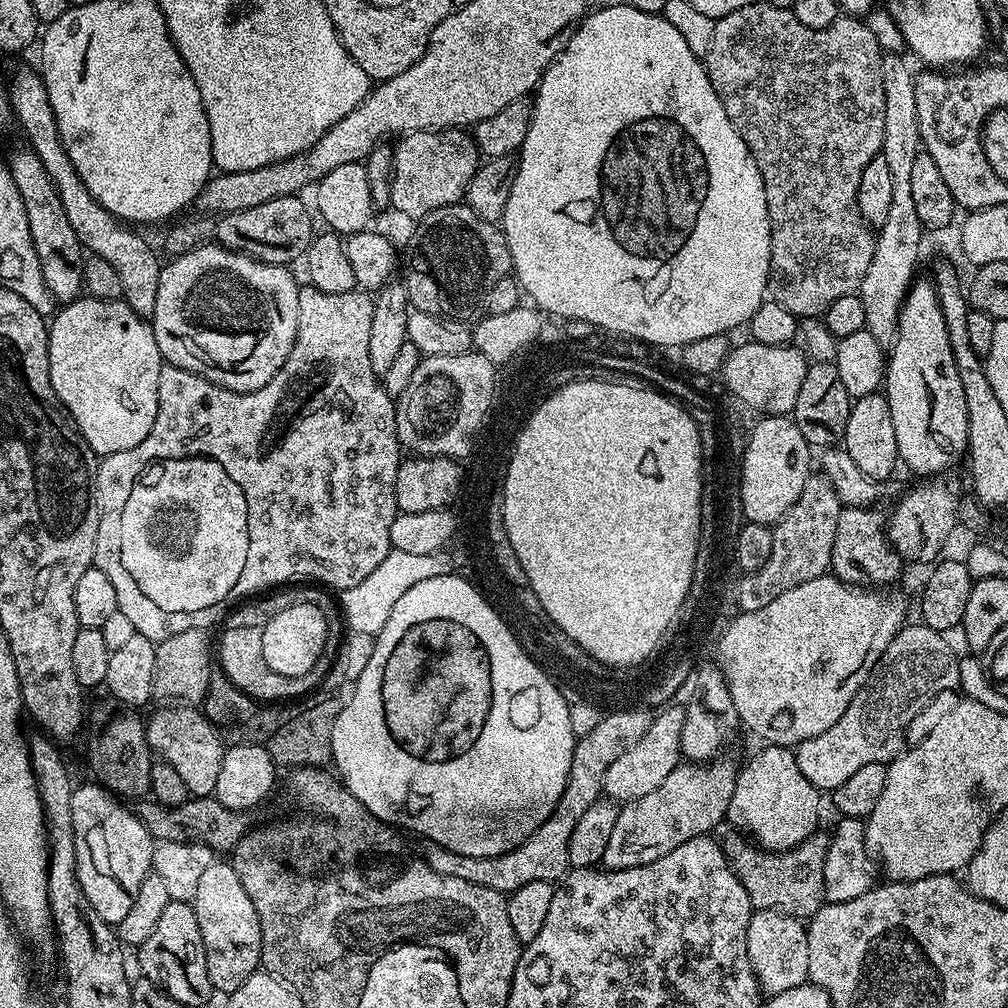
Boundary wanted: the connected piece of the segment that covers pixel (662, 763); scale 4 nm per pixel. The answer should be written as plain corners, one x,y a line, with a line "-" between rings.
668,706
657,711
653,715
650,730
646,730
646,734
642,734
642,738
638,738
638,742
634,742
630,750
614,758
614,763
610,766
610,770
606,770
604,779
603,795
607,799
627,802
643,798
646,794
650,794
650,790
658,790
658,786
662,786
663,780
666,779
666,774
673,772
676,765
681,763
680,743
684,709
680,706
672,707

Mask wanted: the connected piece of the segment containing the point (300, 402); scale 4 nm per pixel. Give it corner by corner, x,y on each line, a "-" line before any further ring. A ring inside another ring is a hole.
304,286
298,294
296,341
282,370
278,370
266,386
253,392
235,392
220,388
185,368
170,363
161,367
158,374
158,418
154,418
150,434
130,450
103,457
96,470
96,501
100,517
94,566
110,578
114,594
118,594
118,611
130,618
138,634
159,642
174,638
174,634
182,634
182,630
211,629
211,624
237,602
293,582
319,582
321,585
329,584
324,586
335,590
358,586
358,582
369,577
381,565
386,554
393,551
390,526
394,526
394,518
398,515
396,475
400,469
402,449
396,433
393,397
385,392
383,383
370,366
370,322
373,319
374,300
367,291
326,294
326,290

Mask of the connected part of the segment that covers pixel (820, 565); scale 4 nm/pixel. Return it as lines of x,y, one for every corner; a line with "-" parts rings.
823,474
809,475
798,502
772,528
774,546
770,549
770,558
758,570
741,575
740,585
734,588
735,601
740,612
762,610
774,598
779,598
785,590
794,590
810,578
825,575
832,566
834,550
834,530
838,530
838,514
842,505
838,494
828,485

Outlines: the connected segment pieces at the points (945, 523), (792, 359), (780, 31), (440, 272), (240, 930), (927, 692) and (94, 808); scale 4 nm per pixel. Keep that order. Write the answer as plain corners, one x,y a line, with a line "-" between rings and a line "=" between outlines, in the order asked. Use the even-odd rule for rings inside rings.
924,478
916,483
920,484
914,485
909,492
907,489
895,501
896,509
893,510
892,516
890,512
887,517
888,541
899,554
901,561
908,563
909,560
912,564
928,566
941,555
939,552
947,546
948,539
956,528
958,505
961,503
960,492
954,485
947,484
944,478
=
747,343
737,348
735,345
728,353
722,369
724,384
729,388
727,391
746,402
753,413
769,416
791,414
798,402
798,390
802,390
802,378
806,378
808,373
808,356
796,346
=
749,2
746,6
742,6
738,10
734,10
730,14
719,17
714,26
714,35
710,37
710,50
704,57
704,69
708,72
710,82
714,86
714,90
718,94
718,98
722,102
723,108
726,109
726,118
730,118
730,122
734,122
734,130
738,130
738,134
742,134
742,138
746,142
746,146
752,152
754,162
758,166
758,170
762,174
762,182
766,190
766,206
768,207
768,217
770,218
770,226
772,227
772,245
770,246
770,262
768,263
768,287
767,295
774,302
778,302
778,306
786,306
786,310
790,310
790,314
794,314
797,318
803,317
823,317
824,312
830,306
830,302
834,302
843,296
853,295
859,289
862,278
866,274
866,266
870,266
870,258
874,254
874,246
876,245
876,237
873,229
870,227
864,215
858,210
858,182
862,182
862,170
866,170
866,166
876,156
881,155
880,147
884,141
884,127
886,126
885,111
886,99
883,94
883,78
882,78
882,62
885,53
881,52
878,46
878,38
874,38
874,34
870,34
867,23
863,19
847,14
841,14
830,26
826,26
822,30
810,30
810,26
802,26
802,22
798,22
798,18
792,13
791,8
779,8
778,6
770,6
766,2
=
464,202
428,212
419,220
417,228
420,229
408,248
408,269
402,277
409,305
417,312
447,320
475,321
485,307
494,282
512,272
503,231
478,218
=
231,863
210,865
198,882
198,894
194,894
190,903
198,918
198,930
202,930
206,970
213,989
221,994
238,990
261,967
262,926
258,922
258,910
254,910
254,902
250,902
250,894
246,894
=
922,622
915,623
901,628
900,633
889,642
888,649
882,654
882,658
876,661
876,667
868,676
867,682
860,687
858,694
854,694
850,706
846,706
846,714
842,714
842,718
838,718
838,722
834,722
830,730
795,745
798,770
806,774
806,778
817,790
831,790
842,786
842,782
846,782
846,778
850,778
850,774
855,774
862,766
887,765
895,760
906,748
904,731
911,726
912,719
923,710
924,703
934,699
939,692
948,692
959,685
958,656
952,653
952,648
948,645
949,637
945,633
930,630
=
77,783
72,789
70,814
74,814
74,838
76,839
76,865
85,881
97,876
108,880
104,888
108,891
108,904
113,917
124,915
132,904
132,896
138,894
142,878
152,871
154,837
131,807
127,808
121,797
111,793
103,784

